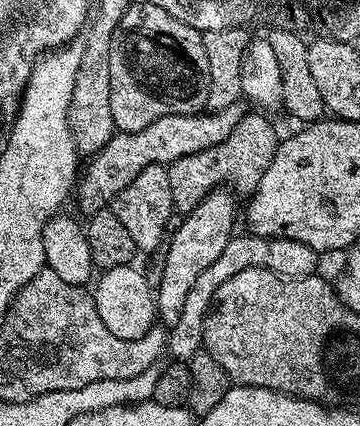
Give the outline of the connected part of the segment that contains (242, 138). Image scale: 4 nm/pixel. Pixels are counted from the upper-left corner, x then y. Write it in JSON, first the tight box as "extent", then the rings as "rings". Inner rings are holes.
{"extent":[168,110,280,213],"rings":[[[258,110],[247,111],[246,116],[240,118],[240,122],[236,122],[232,134],[224,138],[224,142],[208,146],[208,150],[200,150],[196,154],[188,154],[168,165],[168,182],[172,185],[175,213],[191,212],[216,188],[225,186],[242,198],[248,198],[258,189],[260,178],[268,162],[272,162],[274,152],[280,143],[280,136],[274,133],[274,128],[266,116],[269,115]]]}

